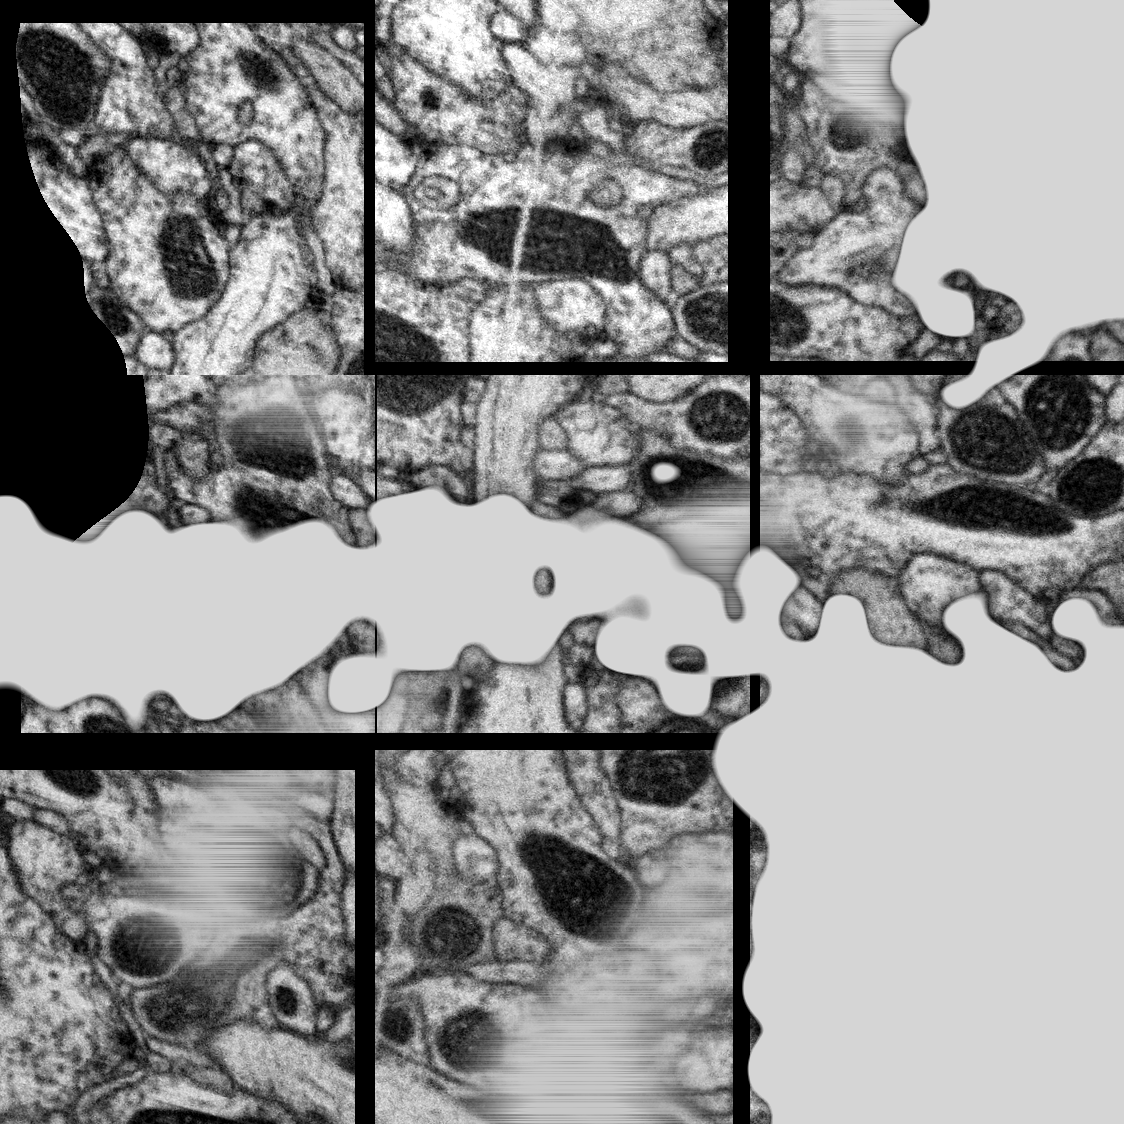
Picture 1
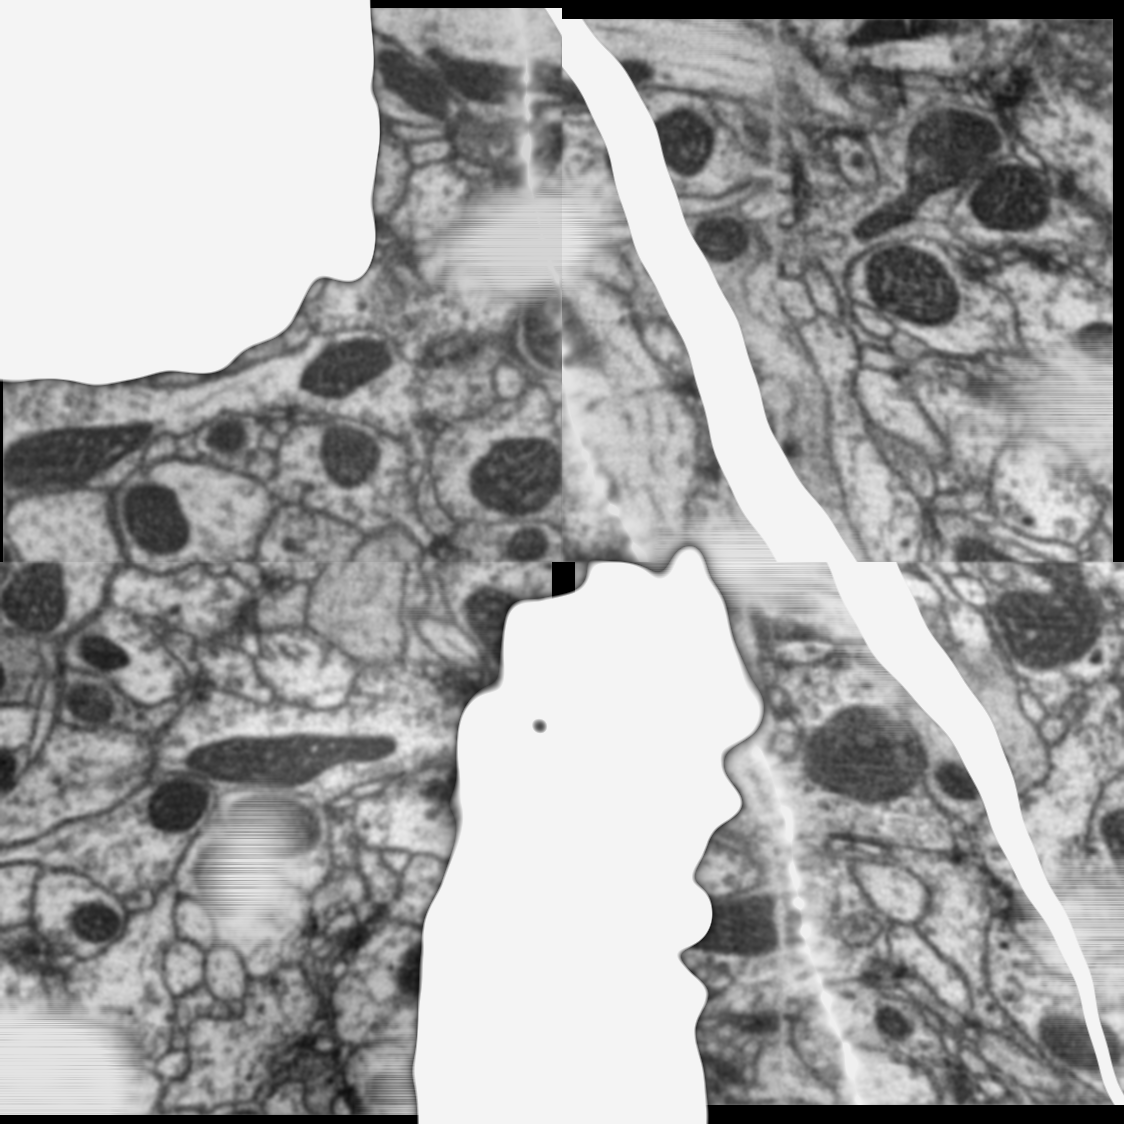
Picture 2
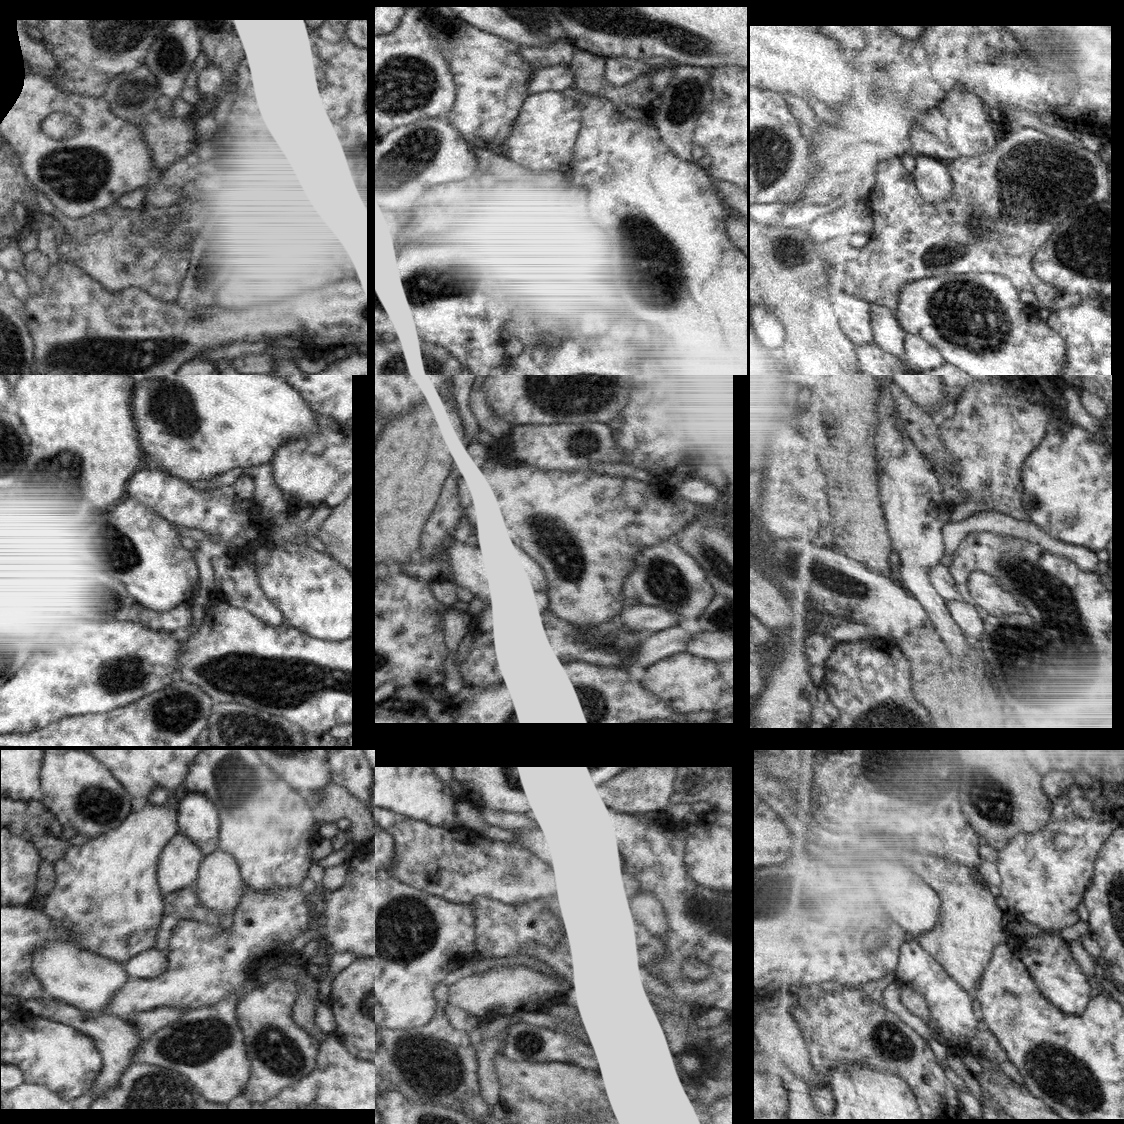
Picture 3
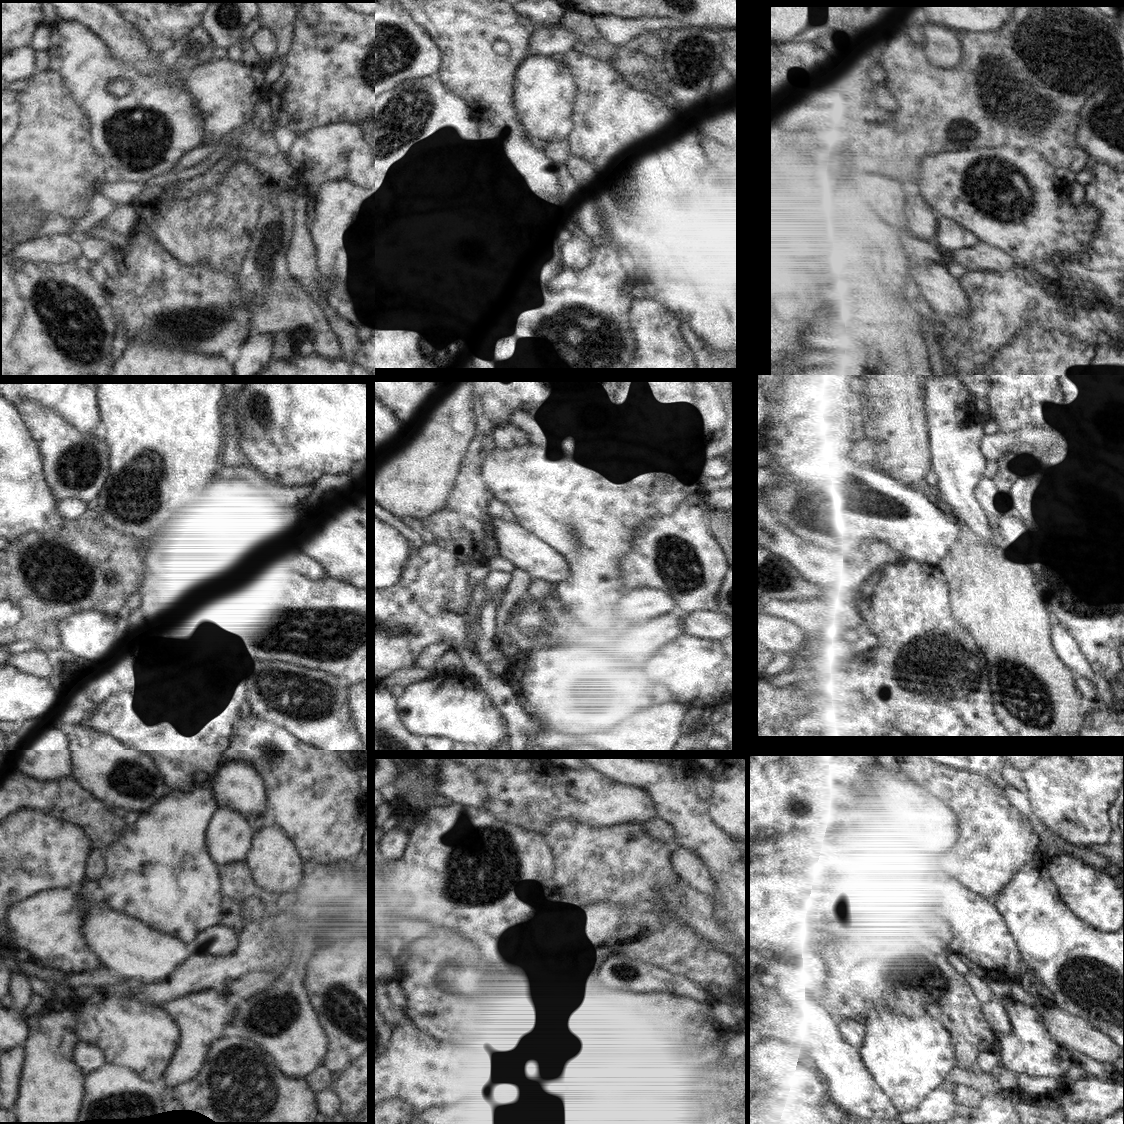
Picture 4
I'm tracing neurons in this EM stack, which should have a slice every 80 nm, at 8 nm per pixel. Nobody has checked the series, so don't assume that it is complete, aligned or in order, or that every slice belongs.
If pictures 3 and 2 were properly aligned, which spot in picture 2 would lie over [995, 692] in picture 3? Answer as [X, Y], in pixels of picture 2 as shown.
[1006, 663]

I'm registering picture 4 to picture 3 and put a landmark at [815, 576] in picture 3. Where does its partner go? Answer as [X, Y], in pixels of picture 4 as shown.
[848, 500]

